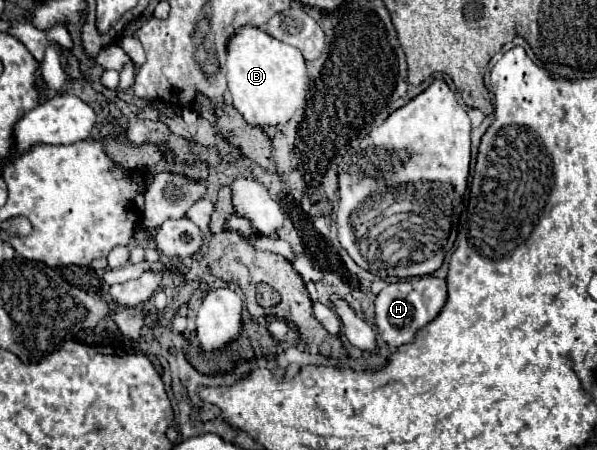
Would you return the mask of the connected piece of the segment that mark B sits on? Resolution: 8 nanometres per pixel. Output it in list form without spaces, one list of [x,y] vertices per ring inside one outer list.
[[[251,24],[237,28],[235,34],[229,38],[227,84],[229,84],[229,94],[231,94],[233,106],[243,114],[243,118],[251,126],[259,126],[259,128],[279,126],[279,124],[289,122],[299,110],[305,108],[305,100],[307,100],[307,92],[309,92],[309,76],[307,76],[307,68],[305,68],[305,60],[303,60],[301,52],[297,48],[273,38],[263,28],[257,28]]]

